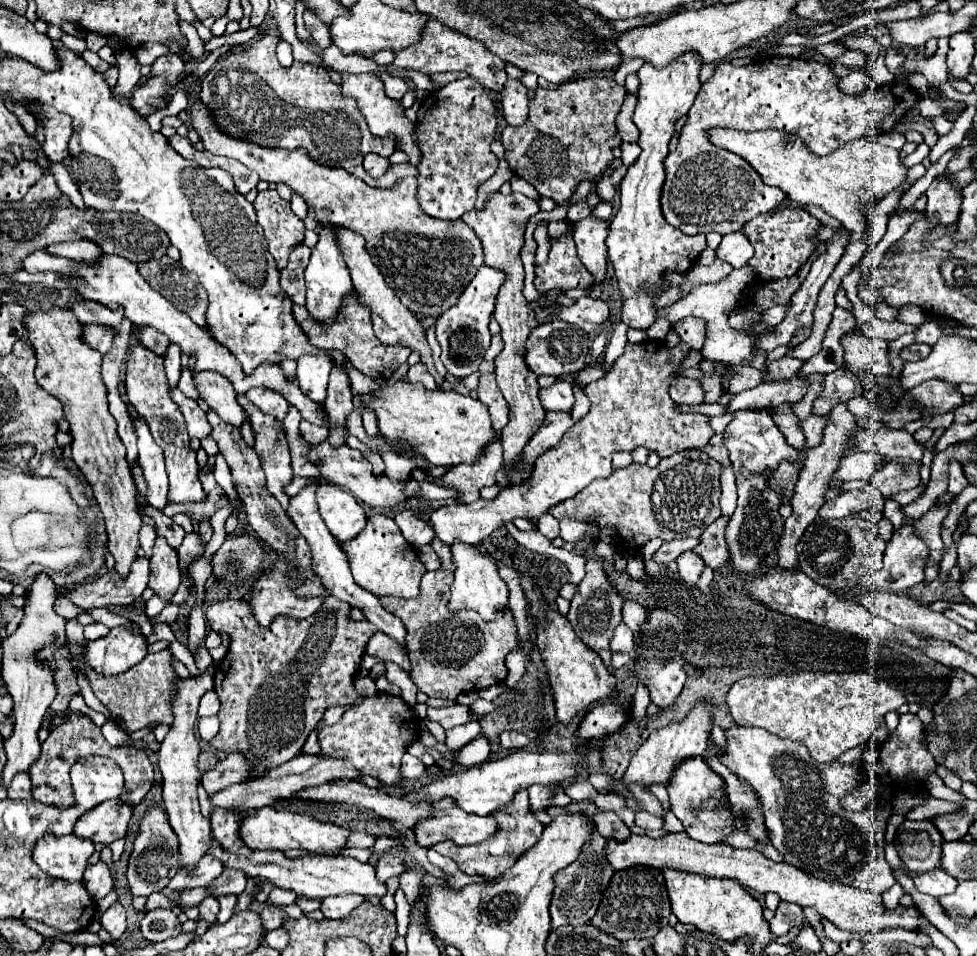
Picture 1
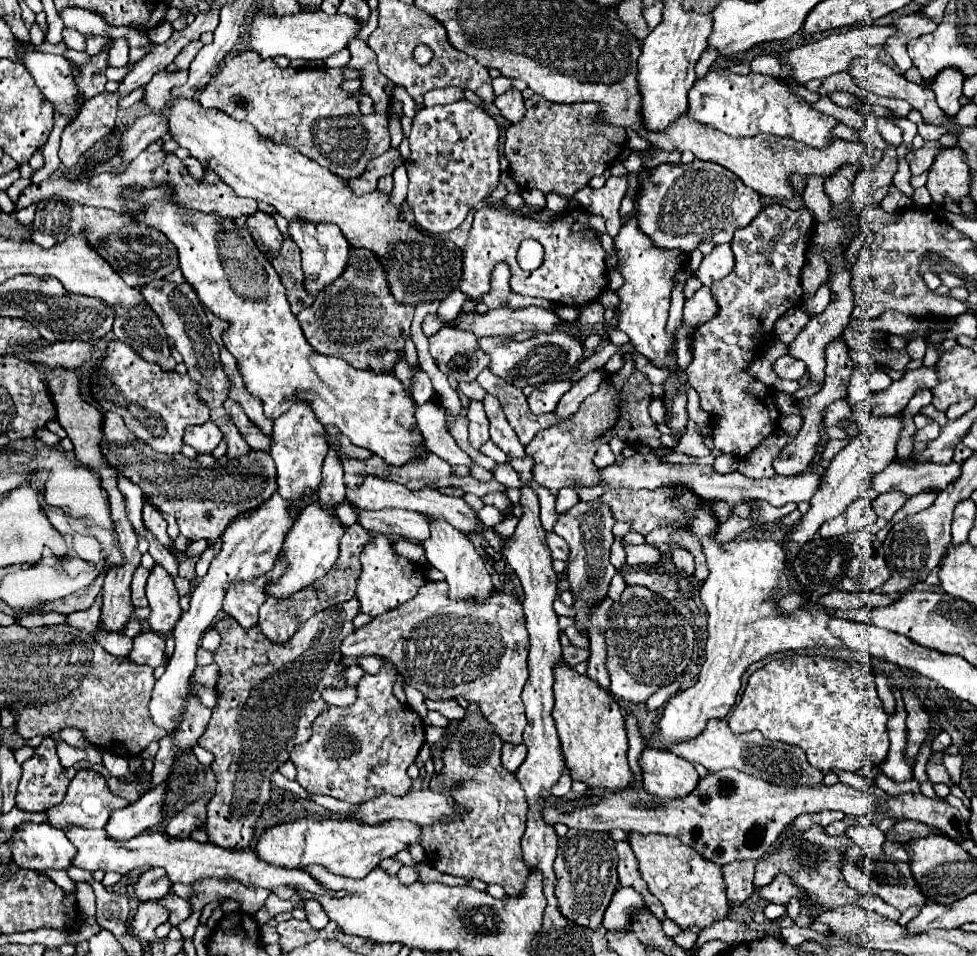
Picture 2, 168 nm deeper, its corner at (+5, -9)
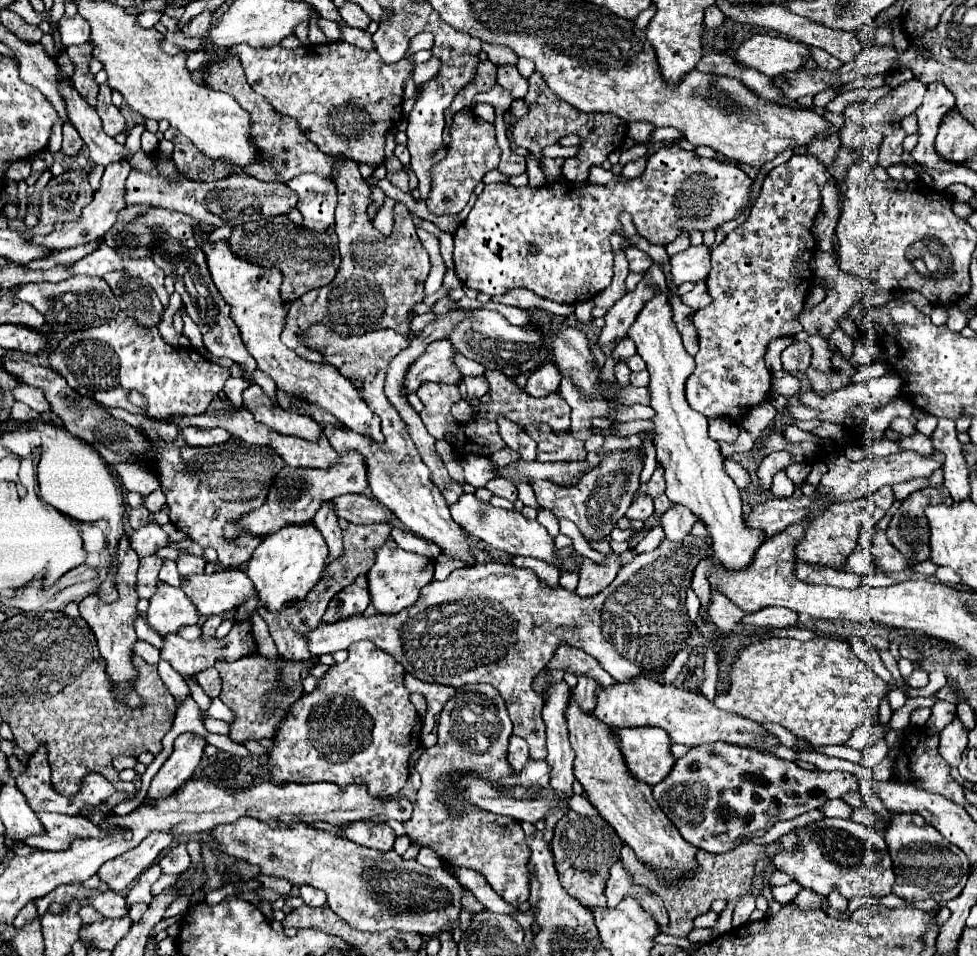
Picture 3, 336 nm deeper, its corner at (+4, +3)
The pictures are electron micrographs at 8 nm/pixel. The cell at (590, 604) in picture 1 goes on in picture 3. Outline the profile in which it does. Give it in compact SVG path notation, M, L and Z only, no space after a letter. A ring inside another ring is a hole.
M621 454L621 458L609 458L609 462L601 462L601 466L585 474L577 486L565 488L551 482L535 482L533 490L539 506L545 506L547 510L553 510L553 514L575 522L587 542L599 542L609 536L615 522L625 516L627 508L631 506L633 494L639 486L639 472L641 466L637 466L637 462L629 462L629 458Z

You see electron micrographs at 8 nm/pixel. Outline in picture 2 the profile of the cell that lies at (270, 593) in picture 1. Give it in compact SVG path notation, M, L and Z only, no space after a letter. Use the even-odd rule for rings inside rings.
M260 576L254 582L234 582L232 586L228 586L224 602L222 602L224 614L238 620L238 624L246 630L256 626L258 624L258 608L266 600L266 596L264 596L266 582L268 582L268 578Z

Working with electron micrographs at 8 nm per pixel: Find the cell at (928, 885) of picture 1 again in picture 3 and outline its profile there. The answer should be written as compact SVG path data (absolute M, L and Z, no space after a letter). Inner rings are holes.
M823 818L819 822L815 822L813 826L807 828L797 828L799 834L799 844L793 846L791 850L783 850L779 854L775 854L771 858L773 866L781 872L791 874L801 886L807 886L811 890L815 890L817 894L829 896L831 892L839 892L845 898L855 898L855 896L887 896L891 894L893 886L895 886L895 872L893 872L893 864L891 864L891 856L889 856L889 846L885 844L883 836L875 830L869 830L853 820L843 820L843 818Z

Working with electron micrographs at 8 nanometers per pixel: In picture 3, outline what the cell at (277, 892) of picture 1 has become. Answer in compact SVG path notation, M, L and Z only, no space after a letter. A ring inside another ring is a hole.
M259 874L259 876L255 876L255 880L257 880L261 886L279 892L281 896L285 896L285 894L289 894L289 892L293 890L293 884L287 882L287 880L283 880L283 878L269 878L269 876L261 876L261 874Z

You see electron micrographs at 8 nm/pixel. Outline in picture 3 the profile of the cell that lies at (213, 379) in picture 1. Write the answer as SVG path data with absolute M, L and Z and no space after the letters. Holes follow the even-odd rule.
M257 384L243 390L243 406L255 416L255 422L265 424L279 434L305 440L317 440L321 434L321 426L311 416L285 412L281 406L273 404Z

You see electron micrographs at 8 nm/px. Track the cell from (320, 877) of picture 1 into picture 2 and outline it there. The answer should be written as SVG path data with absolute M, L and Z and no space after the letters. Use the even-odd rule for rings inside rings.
M72 826L72 830L66 830L68 840L76 846L76 858L74 858L74 866L88 870L88 872L118 872L118 874L128 874L136 868L154 868L160 866L168 872L168 878L172 882L182 882L182 884L194 884L198 878L232 878L232 880L240 880L246 886L254 886L254 888L268 888L272 890L274 886L282 884L282 886L300 886L304 890L308 890L314 896L322 896L328 894L328 890L324 890L308 872L304 870L292 870L292 868L282 868L282 866L272 866L268 862L264 862L262 858L256 858L256 850L248 848L248 850L224 850L212 842L200 844L194 842L192 838L186 840L176 840L176 838L166 838L160 832L154 830L146 830L140 832L138 836L130 838L130 840L112 840L108 838L106 830L88 830L88 828L76 828Z

